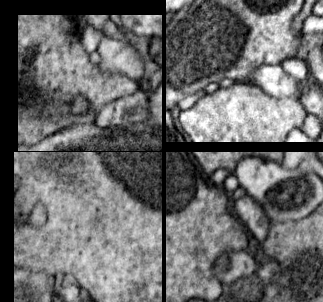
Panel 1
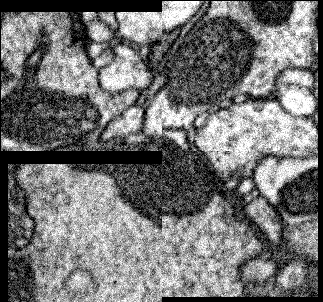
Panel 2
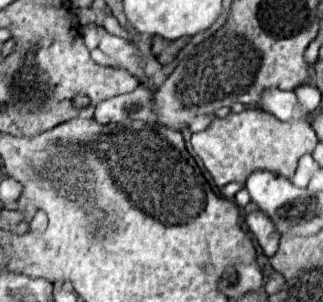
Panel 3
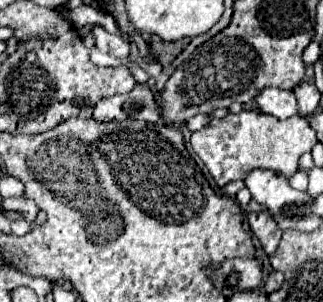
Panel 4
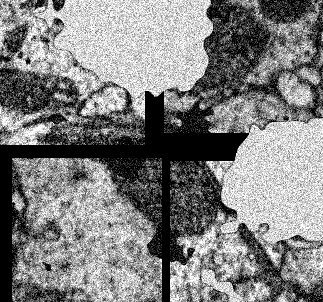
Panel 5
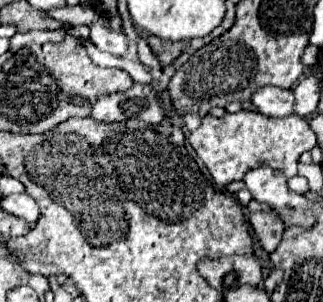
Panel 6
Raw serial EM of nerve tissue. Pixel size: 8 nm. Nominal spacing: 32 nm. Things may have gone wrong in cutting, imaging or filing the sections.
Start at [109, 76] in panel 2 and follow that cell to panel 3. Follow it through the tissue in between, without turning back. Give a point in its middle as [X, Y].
[121, 51]

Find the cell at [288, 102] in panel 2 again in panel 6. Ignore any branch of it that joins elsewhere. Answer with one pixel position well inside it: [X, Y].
[272, 101]

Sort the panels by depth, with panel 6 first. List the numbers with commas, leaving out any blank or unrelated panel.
6, 4, 3, 1, 5, 2

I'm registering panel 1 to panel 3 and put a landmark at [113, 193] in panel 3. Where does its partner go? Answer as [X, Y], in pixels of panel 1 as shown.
[111, 182]

